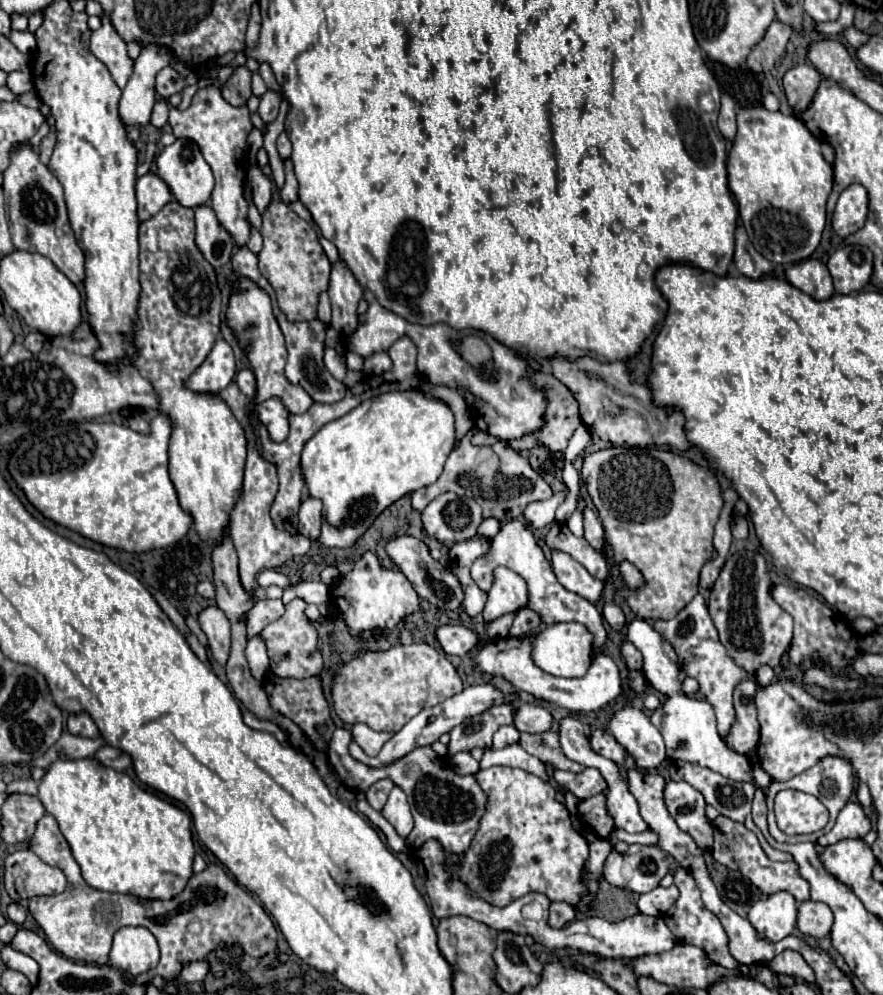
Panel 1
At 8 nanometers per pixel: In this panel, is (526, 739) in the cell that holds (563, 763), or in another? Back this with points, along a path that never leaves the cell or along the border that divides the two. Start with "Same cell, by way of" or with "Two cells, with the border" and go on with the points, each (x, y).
Same cell, by way of (544, 750)

